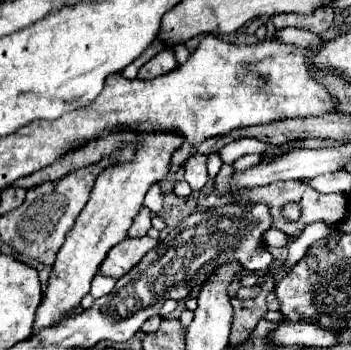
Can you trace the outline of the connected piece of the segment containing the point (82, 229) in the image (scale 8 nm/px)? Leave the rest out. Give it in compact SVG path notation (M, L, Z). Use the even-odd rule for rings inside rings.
M142 134L140 138L142 146L138 148L132 162L108 166L104 174L100 174L90 192L88 204L76 218L74 228L66 234L66 242L60 248L58 258L52 266L48 288L36 314L34 334L38 334L42 328L52 326L54 322L62 322L64 318L68 318L68 314L76 314L80 300L90 292L90 282L98 272L100 262L106 258L112 246L120 244L126 238L126 232L132 226L134 216L142 208L142 200L148 188L154 182L166 178L170 156L182 144L182 138L178 134Z

